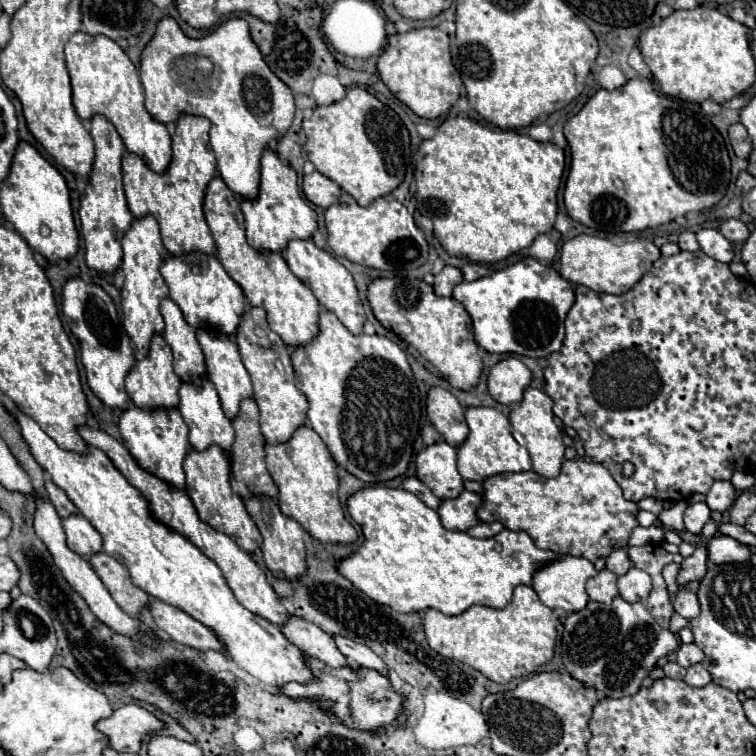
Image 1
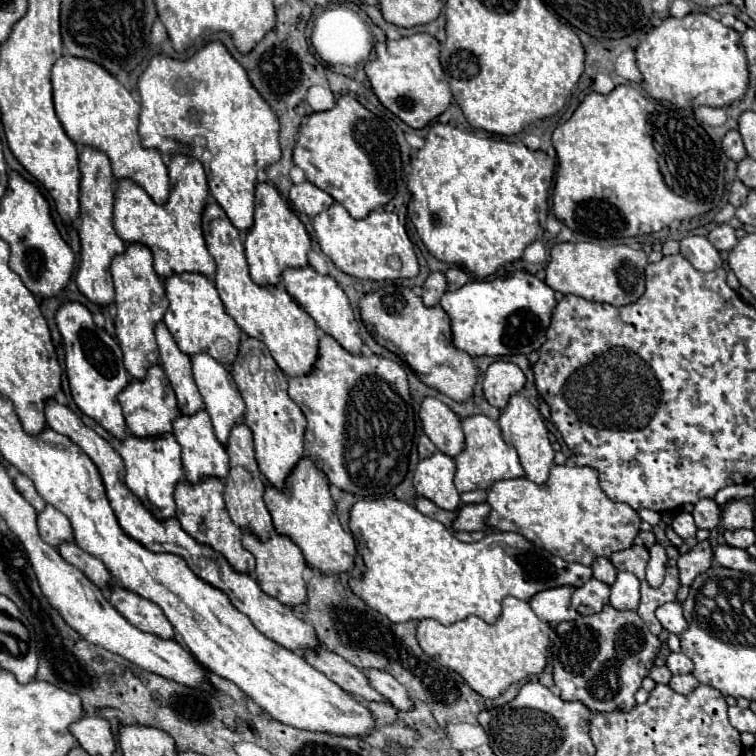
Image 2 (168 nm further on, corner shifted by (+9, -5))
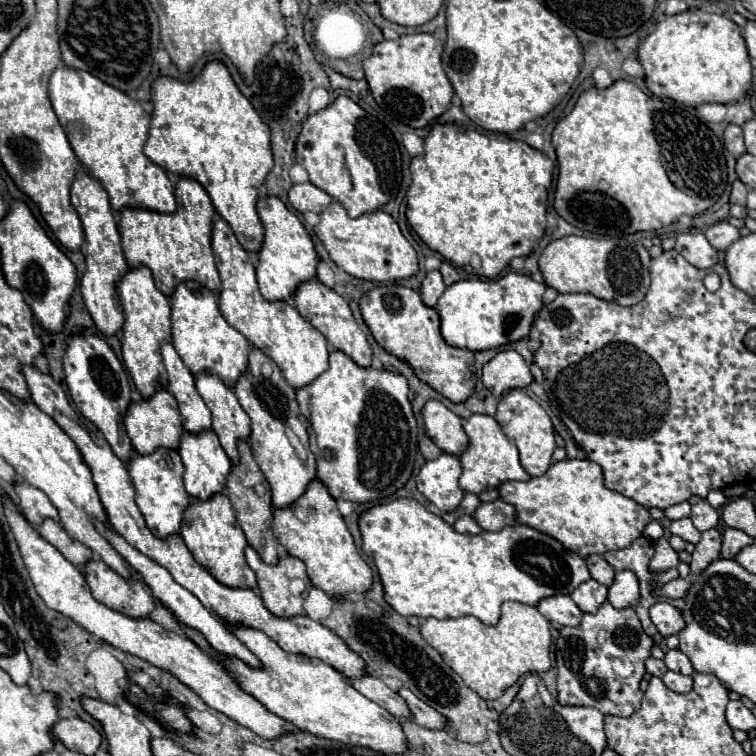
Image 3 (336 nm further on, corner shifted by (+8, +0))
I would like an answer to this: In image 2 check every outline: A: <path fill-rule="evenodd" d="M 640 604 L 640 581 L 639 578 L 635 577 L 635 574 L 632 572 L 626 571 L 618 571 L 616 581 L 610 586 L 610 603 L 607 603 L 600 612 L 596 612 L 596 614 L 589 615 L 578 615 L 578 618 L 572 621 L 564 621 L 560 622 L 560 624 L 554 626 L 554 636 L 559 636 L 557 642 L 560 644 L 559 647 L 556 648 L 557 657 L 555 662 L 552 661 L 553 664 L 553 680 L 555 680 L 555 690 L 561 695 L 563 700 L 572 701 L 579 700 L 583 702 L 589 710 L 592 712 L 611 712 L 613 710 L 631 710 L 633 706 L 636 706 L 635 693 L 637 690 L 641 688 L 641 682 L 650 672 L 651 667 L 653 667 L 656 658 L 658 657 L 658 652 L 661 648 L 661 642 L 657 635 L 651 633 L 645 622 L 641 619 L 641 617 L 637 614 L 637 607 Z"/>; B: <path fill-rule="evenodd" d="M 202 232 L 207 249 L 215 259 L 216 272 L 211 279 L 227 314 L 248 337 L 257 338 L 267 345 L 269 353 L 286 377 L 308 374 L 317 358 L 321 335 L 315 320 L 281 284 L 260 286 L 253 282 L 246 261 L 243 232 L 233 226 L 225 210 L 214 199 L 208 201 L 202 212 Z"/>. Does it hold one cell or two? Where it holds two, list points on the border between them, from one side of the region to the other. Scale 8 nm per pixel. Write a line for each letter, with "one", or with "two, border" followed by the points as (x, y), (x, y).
A: two, border (609, 603), (616, 609), (632, 609), (635, 611)
B: one

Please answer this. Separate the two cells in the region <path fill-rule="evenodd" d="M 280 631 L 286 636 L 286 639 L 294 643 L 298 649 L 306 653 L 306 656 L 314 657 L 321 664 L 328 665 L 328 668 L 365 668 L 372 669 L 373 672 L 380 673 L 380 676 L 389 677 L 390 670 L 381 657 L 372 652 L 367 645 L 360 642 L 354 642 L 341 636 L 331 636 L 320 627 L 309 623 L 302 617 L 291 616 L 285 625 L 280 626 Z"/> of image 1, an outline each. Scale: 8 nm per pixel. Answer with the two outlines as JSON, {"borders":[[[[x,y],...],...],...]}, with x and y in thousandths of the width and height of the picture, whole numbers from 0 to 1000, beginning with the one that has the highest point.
{"borders":[[[[385,815],[370,835],[405,868],[415,869],[434,884],[463,884],[459,869],[450,862],[440,841],[399,816]]],[[[440,841],[447,858],[463,876],[463,885],[483,884],[492,885],[493,889],[503,890],[503,894],[515,896],[516,886],[504,869],[492,862],[485,853],[476,849],[468,849],[458,843]]]]}

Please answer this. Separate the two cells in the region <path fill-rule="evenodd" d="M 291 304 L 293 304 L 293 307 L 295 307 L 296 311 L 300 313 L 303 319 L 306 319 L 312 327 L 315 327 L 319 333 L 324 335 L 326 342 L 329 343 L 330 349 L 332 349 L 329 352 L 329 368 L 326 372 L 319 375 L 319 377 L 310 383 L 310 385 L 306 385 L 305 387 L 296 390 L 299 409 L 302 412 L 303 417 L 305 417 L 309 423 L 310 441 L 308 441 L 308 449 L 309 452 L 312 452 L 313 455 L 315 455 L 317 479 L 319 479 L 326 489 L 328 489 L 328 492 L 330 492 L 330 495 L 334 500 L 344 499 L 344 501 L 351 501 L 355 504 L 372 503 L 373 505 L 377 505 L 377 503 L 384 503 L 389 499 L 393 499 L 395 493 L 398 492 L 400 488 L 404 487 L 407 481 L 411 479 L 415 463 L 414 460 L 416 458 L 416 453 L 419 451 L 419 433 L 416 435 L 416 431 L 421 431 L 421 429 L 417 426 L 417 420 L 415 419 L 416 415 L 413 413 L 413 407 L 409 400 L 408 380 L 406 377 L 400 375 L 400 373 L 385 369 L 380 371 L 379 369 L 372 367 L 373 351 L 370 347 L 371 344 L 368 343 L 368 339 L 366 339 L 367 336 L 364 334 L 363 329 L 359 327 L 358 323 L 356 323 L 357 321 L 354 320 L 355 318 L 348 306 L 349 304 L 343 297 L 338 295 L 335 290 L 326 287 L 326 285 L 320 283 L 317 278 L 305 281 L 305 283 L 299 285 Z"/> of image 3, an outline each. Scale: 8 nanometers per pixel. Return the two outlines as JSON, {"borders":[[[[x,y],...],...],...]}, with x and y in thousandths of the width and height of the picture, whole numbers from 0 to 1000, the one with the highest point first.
{"borders":[[[[419,368],[411,369],[396,377],[385,402],[401,422],[405,422],[413,433],[429,443],[437,462],[452,464],[476,485],[488,487],[492,484],[491,455],[487,454],[480,435],[468,423],[462,402],[443,384],[431,380]]],[[[452,464],[435,466],[435,487],[417,504],[392,516],[393,533],[409,560],[409,598],[417,602],[419,634],[434,647],[442,661],[474,665],[508,665],[544,634],[548,608],[554,597],[552,556],[541,529],[537,499],[516,489],[480,487]]]]}

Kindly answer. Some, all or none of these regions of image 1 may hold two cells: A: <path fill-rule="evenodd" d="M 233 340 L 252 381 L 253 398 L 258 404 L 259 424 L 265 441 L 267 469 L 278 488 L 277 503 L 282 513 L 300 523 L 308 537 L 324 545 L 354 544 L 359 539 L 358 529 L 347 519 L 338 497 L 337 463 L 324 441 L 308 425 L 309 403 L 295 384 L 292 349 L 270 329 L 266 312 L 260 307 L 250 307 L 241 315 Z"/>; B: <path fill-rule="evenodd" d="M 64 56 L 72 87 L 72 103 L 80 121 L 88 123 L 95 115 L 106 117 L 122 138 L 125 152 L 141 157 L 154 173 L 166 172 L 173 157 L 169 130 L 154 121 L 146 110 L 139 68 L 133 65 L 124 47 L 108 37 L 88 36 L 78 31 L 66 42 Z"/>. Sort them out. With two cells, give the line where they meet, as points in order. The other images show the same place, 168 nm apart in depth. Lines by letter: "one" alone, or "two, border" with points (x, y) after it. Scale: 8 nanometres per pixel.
A: two, border (307, 425), (302, 425), (284, 442), (265, 444)
B: one

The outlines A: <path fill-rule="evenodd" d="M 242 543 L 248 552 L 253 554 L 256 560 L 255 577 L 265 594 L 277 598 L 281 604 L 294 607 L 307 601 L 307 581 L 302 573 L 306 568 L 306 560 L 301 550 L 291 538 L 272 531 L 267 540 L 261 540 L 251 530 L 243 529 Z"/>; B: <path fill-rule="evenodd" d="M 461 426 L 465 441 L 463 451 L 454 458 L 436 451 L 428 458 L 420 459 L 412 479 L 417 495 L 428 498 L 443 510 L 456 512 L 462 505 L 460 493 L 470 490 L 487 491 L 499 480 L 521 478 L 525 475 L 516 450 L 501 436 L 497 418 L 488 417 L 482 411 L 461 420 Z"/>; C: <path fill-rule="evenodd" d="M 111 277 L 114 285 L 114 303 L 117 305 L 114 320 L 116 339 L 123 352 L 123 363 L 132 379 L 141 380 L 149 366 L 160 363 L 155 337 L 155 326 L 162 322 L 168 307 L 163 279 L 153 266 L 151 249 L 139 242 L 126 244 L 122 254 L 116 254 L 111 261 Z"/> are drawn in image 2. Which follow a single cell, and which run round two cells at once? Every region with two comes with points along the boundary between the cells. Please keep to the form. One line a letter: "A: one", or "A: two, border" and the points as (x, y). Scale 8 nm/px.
A: one
B: two, border (454, 458), (453, 484), (459, 493)
C: one

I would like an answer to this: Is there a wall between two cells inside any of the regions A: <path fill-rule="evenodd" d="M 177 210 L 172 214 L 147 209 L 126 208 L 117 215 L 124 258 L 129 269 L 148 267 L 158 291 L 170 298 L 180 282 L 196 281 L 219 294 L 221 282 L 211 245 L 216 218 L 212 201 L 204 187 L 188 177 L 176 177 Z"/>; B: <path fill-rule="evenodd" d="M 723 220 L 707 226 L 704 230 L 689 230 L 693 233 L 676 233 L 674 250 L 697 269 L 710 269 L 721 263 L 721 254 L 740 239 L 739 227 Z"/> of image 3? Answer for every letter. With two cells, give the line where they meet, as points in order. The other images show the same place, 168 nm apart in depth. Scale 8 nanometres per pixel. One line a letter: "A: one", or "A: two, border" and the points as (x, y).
A: one
B: two, border (704, 230), (705, 238), (721, 253)

